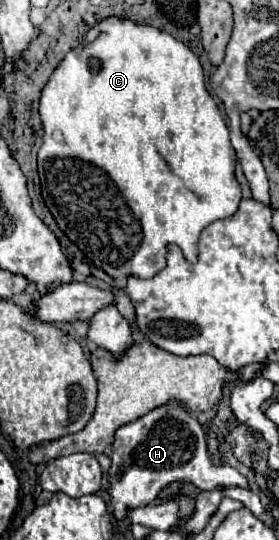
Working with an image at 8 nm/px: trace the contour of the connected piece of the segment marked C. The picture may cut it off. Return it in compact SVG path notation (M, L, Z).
M109 16L101 22L97 22L85 36L83 44L69 50L65 58L59 62L59 66L49 76L49 82L45 84L41 92L41 104L39 114L43 122L43 144L37 152L37 170L41 178L41 196L45 200L45 206L49 208L51 216L55 218L59 230L99 268L103 268L111 278L153 278L159 270L165 268L167 258L167 246L177 244L187 258L187 262L197 262L197 242L201 230L219 220L229 218L237 212L239 200L241 200L241 188L235 180L235 150L229 142L229 130L225 126L225 120L211 98L211 94L205 88L205 74L201 68L199 58L187 48L181 40L173 38L171 34L157 30L149 24L135 24L129 18Z

